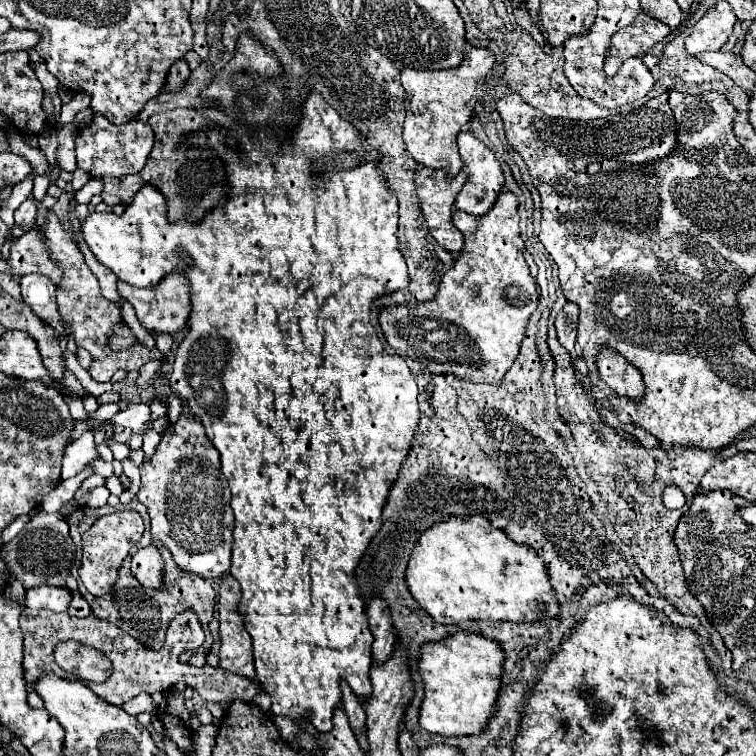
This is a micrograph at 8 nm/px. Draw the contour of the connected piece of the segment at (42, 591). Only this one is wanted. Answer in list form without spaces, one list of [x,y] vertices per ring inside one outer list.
[[[37,586],[27,590],[29,608],[45,608],[51,612],[67,612],[71,602],[71,590],[67,586]]]

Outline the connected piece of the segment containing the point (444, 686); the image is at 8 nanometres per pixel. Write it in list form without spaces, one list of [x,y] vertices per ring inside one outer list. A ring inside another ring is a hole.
[[[465,630],[441,642],[421,646],[419,668],[425,682],[425,700],[419,710],[419,726],[425,728],[427,732],[441,734],[441,736],[469,736],[485,730],[485,726],[497,712],[497,696],[499,696],[497,690],[501,688],[503,662],[505,662],[505,652],[501,646],[497,646],[495,640],[487,640],[479,634],[465,632]]]

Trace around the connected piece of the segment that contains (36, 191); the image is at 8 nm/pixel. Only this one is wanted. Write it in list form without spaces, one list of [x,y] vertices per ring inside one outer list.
[[[44,174],[44,177],[36,177],[33,184],[32,195],[39,200],[42,200],[46,195],[46,190],[49,187],[49,175]]]

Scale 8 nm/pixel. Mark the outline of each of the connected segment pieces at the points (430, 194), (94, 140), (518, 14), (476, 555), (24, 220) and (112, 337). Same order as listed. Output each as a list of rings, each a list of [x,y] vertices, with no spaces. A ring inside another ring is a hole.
[[[421,168],[421,172],[415,176],[415,184],[417,184],[417,194],[419,194],[419,202],[421,202],[421,210],[425,214],[427,226],[431,236],[449,252],[459,254],[463,248],[463,234],[455,228],[451,214],[453,214],[453,204],[457,194],[461,192],[463,184],[467,180],[467,172],[461,170],[457,176],[449,176],[445,170],[435,170],[435,168]]]
[[[93,114],[93,120],[79,128],[77,132],[77,166],[85,172],[89,172],[93,178],[105,178],[105,176],[127,176],[127,174],[137,174],[153,148],[153,130],[147,122],[133,120],[125,126],[113,126],[107,122],[103,114]]]
[[[515,10],[515,12],[513,12],[513,16],[515,16],[517,24],[519,24],[525,32],[529,32],[529,34],[533,36],[533,40],[535,40],[543,50],[551,50],[549,42],[545,40],[545,36],[543,36],[543,34],[541,34],[541,30],[539,30],[539,26],[533,22],[533,18],[531,18],[525,10]]]
[[[471,516],[469,520],[465,520],[465,518],[449,518],[449,520],[445,520],[445,522],[437,524],[437,526],[431,526],[425,534],[421,534],[419,542],[413,548],[411,560],[409,560],[407,584],[409,584],[409,590],[411,590],[413,598],[417,600],[417,604],[421,604],[421,608],[427,610],[433,616],[433,620],[439,622],[439,624],[459,624],[463,620],[501,620],[501,622],[543,622],[543,624],[549,624],[551,620],[561,618],[561,606],[557,602],[555,588],[553,588],[553,584],[549,580],[547,566],[541,560],[541,556],[527,544],[515,544],[503,530],[493,528],[483,516]]]
[[[27,198],[17,210],[15,210],[15,224],[21,226],[25,232],[29,232],[33,228],[33,222],[35,222],[35,206],[33,206],[33,198]]]
[[[125,322],[113,324],[113,332],[109,334],[109,348],[111,348],[113,352],[121,352],[121,350],[125,350],[125,348],[137,344],[137,342],[139,342],[139,340],[135,338],[133,330],[131,330]]]

